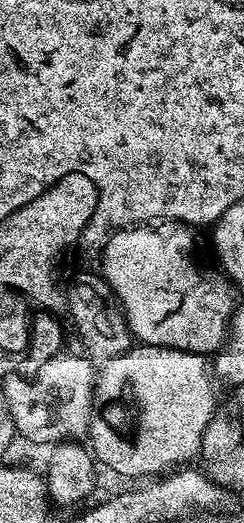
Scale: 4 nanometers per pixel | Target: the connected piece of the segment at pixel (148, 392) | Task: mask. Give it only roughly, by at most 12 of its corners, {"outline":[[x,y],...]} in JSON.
{"outline":[[134,345],[103,360],[95,402],[128,390],[133,439],[93,418],[97,464],[130,481],[200,454],[218,414],[205,356]]}

